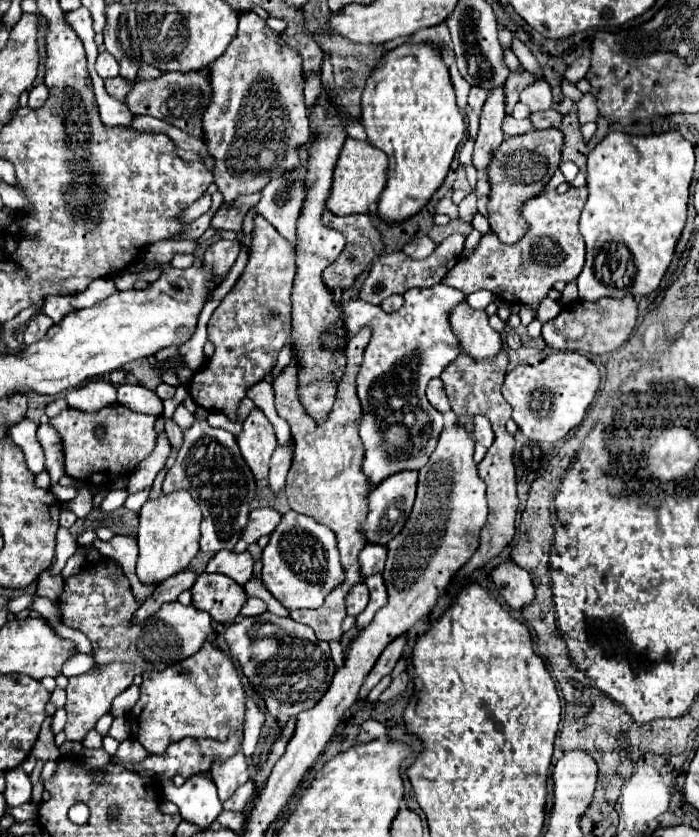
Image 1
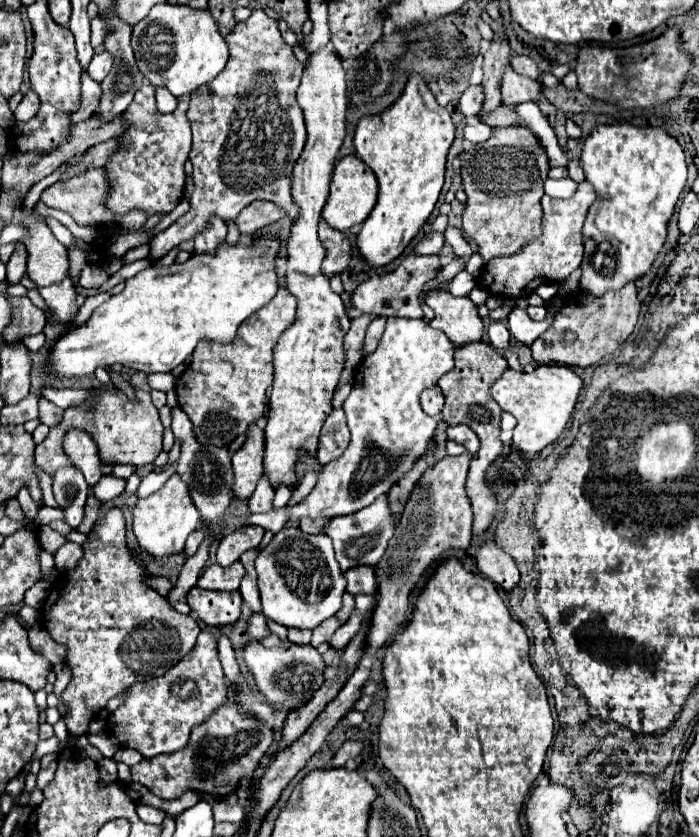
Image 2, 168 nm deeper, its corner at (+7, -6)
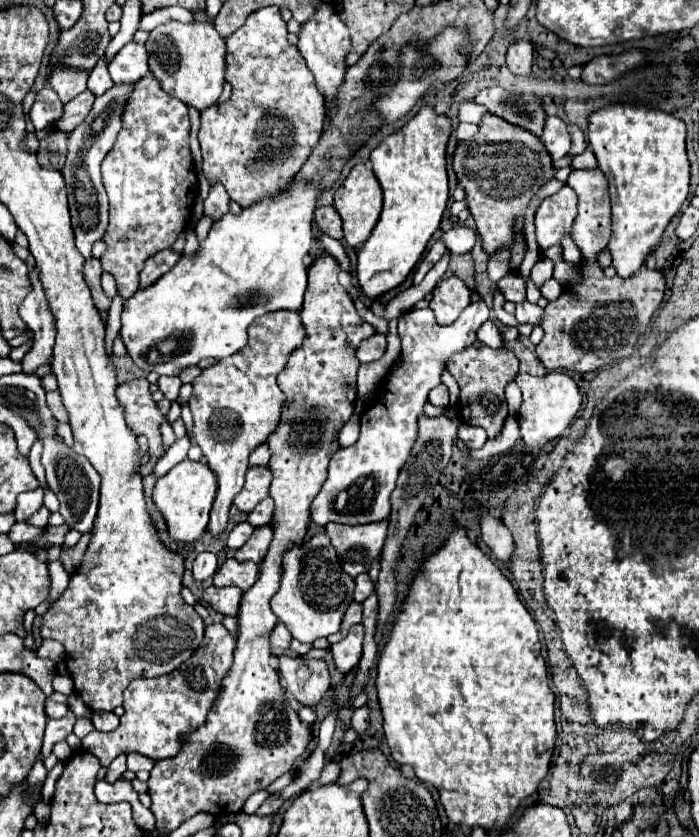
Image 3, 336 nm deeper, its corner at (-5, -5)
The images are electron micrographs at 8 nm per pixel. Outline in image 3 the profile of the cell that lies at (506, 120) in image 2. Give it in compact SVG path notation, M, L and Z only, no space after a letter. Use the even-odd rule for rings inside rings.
M464 102L460 106L460 112L458 112L458 122L472 122L472 124L478 124L480 118L484 116L484 106L478 106L476 102Z

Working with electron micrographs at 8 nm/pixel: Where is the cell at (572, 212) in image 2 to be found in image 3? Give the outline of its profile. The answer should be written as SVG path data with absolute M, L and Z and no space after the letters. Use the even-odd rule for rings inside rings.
M564 184L562 190L546 198L536 210L536 238L540 250L558 244L564 234L570 234L576 218L576 192Z

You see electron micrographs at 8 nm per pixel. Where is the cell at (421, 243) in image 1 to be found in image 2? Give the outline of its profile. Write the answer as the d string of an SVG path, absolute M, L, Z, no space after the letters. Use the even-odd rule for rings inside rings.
M428 233L420 243L414 245L416 255L434 255L440 251L444 245L444 235L442 233Z

